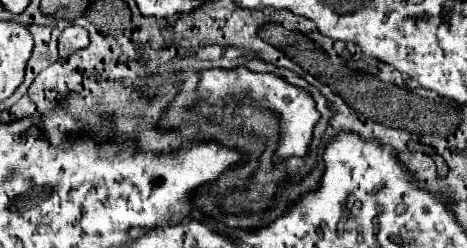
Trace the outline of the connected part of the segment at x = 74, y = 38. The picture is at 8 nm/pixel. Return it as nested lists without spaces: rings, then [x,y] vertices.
[[[67,26],[59,36],[59,56],[67,58],[69,54],[85,48],[89,44],[87,30],[79,26]]]

